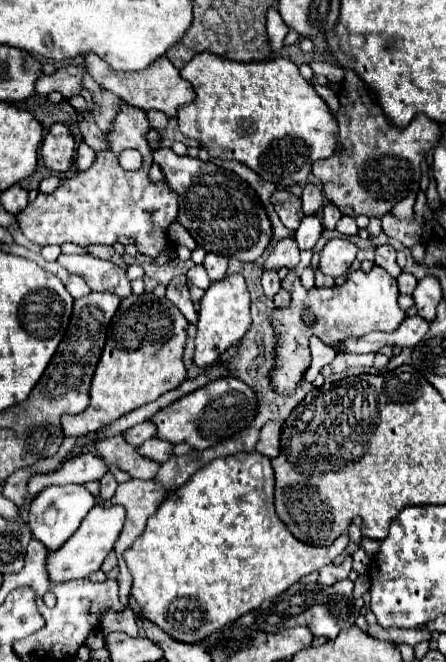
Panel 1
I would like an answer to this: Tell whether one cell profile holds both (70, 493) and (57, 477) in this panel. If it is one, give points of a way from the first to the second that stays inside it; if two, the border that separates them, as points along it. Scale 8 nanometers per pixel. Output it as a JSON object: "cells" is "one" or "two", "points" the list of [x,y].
{"cells":"two","points":[[26,521],[27,509],[31,499],[39,491],[44,490],[44,488],[64,484],[86,485]]}

